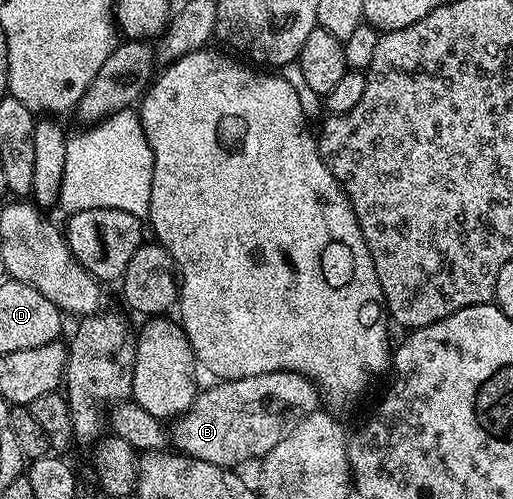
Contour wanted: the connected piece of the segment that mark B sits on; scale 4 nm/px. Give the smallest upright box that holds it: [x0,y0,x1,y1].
[170,370,322,468]

